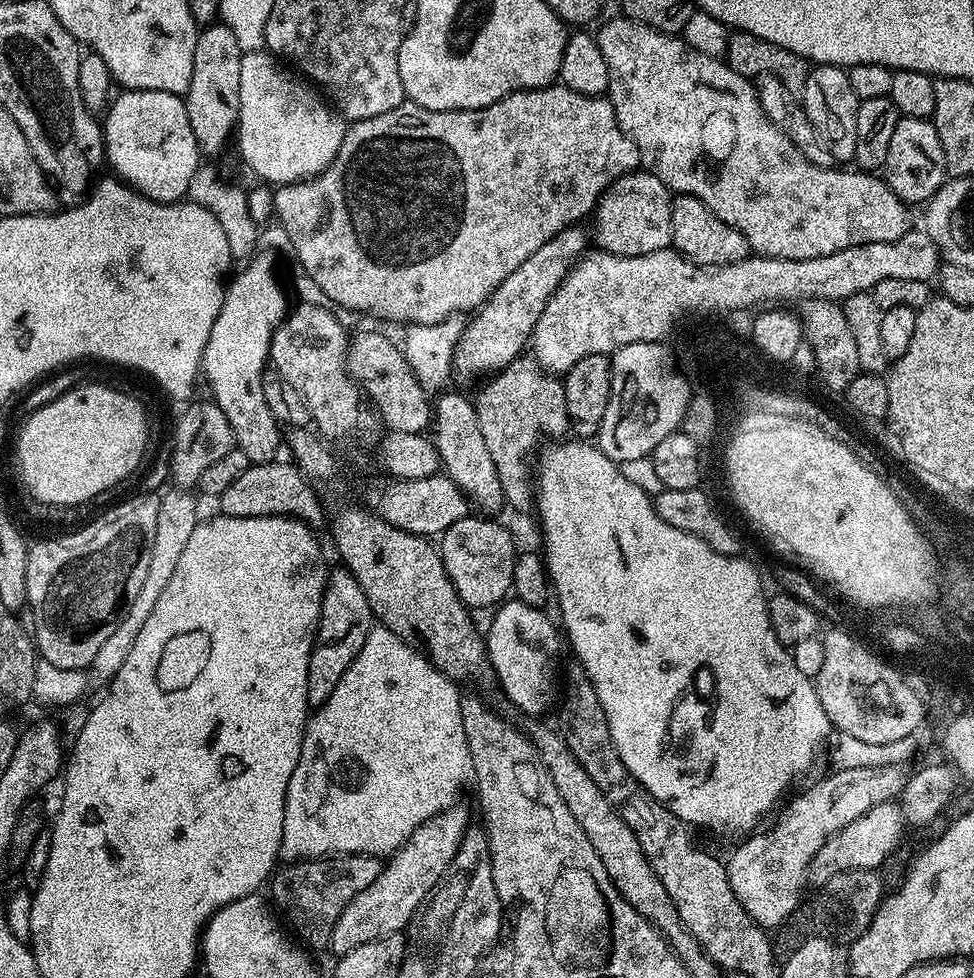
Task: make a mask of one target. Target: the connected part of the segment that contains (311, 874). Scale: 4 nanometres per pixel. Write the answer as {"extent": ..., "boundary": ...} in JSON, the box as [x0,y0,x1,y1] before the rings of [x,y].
{"extent":[271,854,382,948],"boundary":[[[336,854],[331,858],[288,862],[283,866],[277,867],[271,877],[271,899],[274,904],[276,899],[275,907],[284,911],[283,919],[292,923],[291,931],[297,937],[300,935],[299,939],[305,945],[313,944],[314,947],[320,948],[331,941],[332,931],[342,910],[356,897],[357,892],[366,890],[366,886],[370,886],[370,882],[376,880],[382,864],[379,859],[371,856]]]}

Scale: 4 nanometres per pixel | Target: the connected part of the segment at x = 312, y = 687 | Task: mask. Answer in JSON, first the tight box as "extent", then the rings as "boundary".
{"extent":[306,566,374,706],"boundary":[[[343,566],[329,571],[324,585],[324,597],[320,607],[320,620],[316,624],[316,638],[312,641],[312,653],[306,674],[308,687],[308,703],[319,706],[330,698],[334,686],[338,686],[338,678],[346,674],[350,662],[362,650],[362,642],[374,627],[374,617],[370,610],[370,602],[366,602],[366,594],[362,594],[362,586],[352,576],[352,573]]]}

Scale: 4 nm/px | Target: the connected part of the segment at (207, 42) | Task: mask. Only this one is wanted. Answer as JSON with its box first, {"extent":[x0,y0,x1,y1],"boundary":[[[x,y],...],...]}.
{"extent":[184,22,241,157],"boundary":[[[222,22],[207,25],[196,37],[194,70],[190,74],[184,105],[190,118],[190,130],[194,130],[194,138],[205,157],[218,155],[237,131],[240,119],[238,90],[241,55],[234,33]]]}

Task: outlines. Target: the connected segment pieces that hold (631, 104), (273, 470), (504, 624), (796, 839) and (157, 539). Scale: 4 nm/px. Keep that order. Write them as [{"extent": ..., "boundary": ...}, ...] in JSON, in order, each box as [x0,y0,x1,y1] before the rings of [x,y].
[{"extent":[595,14,909,260],"boundary":[[[616,14],[613,20],[606,21],[601,26],[600,32],[595,33],[595,37],[602,50],[602,58],[606,58],[606,66],[608,67],[607,99],[612,102],[618,126],[631,138],[634,146],[638,146],[641,165],[653,176],[657,176],[673,193],[698,198],[714,215],[722,218],[722,222],[737,228],[746,238],[749,249],[755,255],[790,258],[791,260],[822,258],[826,254],[834,254],[838,250],[846,250],[850,246],[862,246],[870,242],[894,242],[898,238],[902,238],[904,232],[909,231],[909,209],[903,200],[897,198],[896,191],[888,185],[887,179],[880,177],[879,180],[879,175],[863,170],[839,172],[839,167],[823,168],[810,162],[801,154],[798,146],[794,146],[794,142],[790,142],[790,138],[786,138],[786,134],[782,134],[782,130],[778,130],[778,126],[774,126],[774,122],[770,122],[770,118],[766,118],[756,97],[753,81],[749,77],[735,72],[723,59],[702,54],[689,44],[684,43],[679,35],[667,36],[664,32],[655,32],[650,26],[646,26],[642,22],[634,22],[623,14]]]},{"extent":[218,462,326,526],"boundary":[[[272,462],[249,463],[246,474],[234,478],[218,498],[219,515],[230,518],[254,518],[255,516],[291,516],[303,520],[309,526],[325,523],[326,512],[320,505],[320,496],[315,492],[313,481],[309,480],[295,463],[268,464]]]},{"extent":[486,598,562,718],"boundary":[[[515,598],[505,599],[492,614],[488,632],[486,628],[486,647],[491,671],[494,676],[496,672],[505,698],[518,711],[525,712],[525,717],[528,718],[539,717],[539,712],[546,711],[551,706],[552,699],[554,704],[558,696],[556,651],[560,644],[562,648],[562,640],[558,635],[557,625],[554,620],[552,625],[545,609],[535,608]]]},{"extent":[724,764,909,930],"boundary":[[[898,764],[854,766],[853,768],[837,767],[832,770],[836,772],[830,773],[825,780],[820,781],[801,796],[794,797],[788,805],[785,803],[783,805],[784,813],[773,822],[772,828],[766,829],[765,832],[757,831],[747,838],[741,839],[744,841],[729,854],[724,869],[730,882],[730,890],[734,890],[734,898],[738,898],[738,902],[744,907],[746,914],[750,914],[754,923],[765,930],[773,930],[772,928],[778,927],[799,906],[800,891],[806,888],[808,867],[814,854],[831,836],[838,834],[846,826],[850,826],[850,822],[854,822],[854,818],[862,818],[862,814],[866,814],[866,810],[879,804],[895,801],[909,778],[909,773],[903,772],[904,770]]]},{"extent":[90,490,198,682],"boundary":[[[188,490],[171,491],[160,496],[158,526],[154,530],[150,566],[146,566],[146,578],[142,581],[142,587],[139,588],[134,602],[130,602],[130,606],[121,616],[118,626],[114,626],[114,634],[110,634],[110,638],[102,642],[98,654],[94,654],[90,672],[95,679],[97,676],[98,679],[104,680],[103,682],[111,681],[112,677],[118,674],[118,670],[122,670],[122,662],[126,662],[146,618],[150,618],[150,610],[154,610],[158,598],[162,598],[162,590],[166,590],[170,578],[174,578],[174,570],[178,570],[178,558],[182,558],[182,550],[186,550],[186,542],[190,542],[190,534],[194,534],[198,515],[196,516],[196,500],[192,497],[193,493]]]}]

